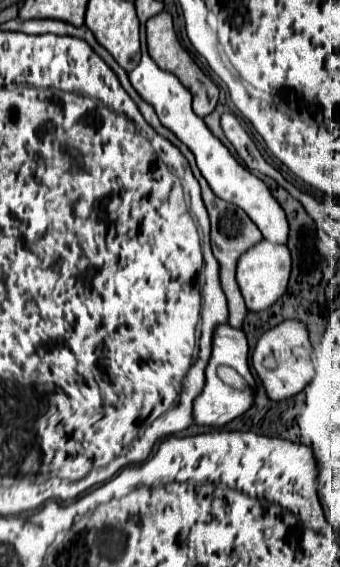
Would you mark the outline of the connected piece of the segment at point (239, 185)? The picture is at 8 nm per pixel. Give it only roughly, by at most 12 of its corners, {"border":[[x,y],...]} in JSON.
{"border":[[148,53],[128,73],[160,123],[194,153],[214,195],[272,243],[284,209],[192,111],[188,89]]}

